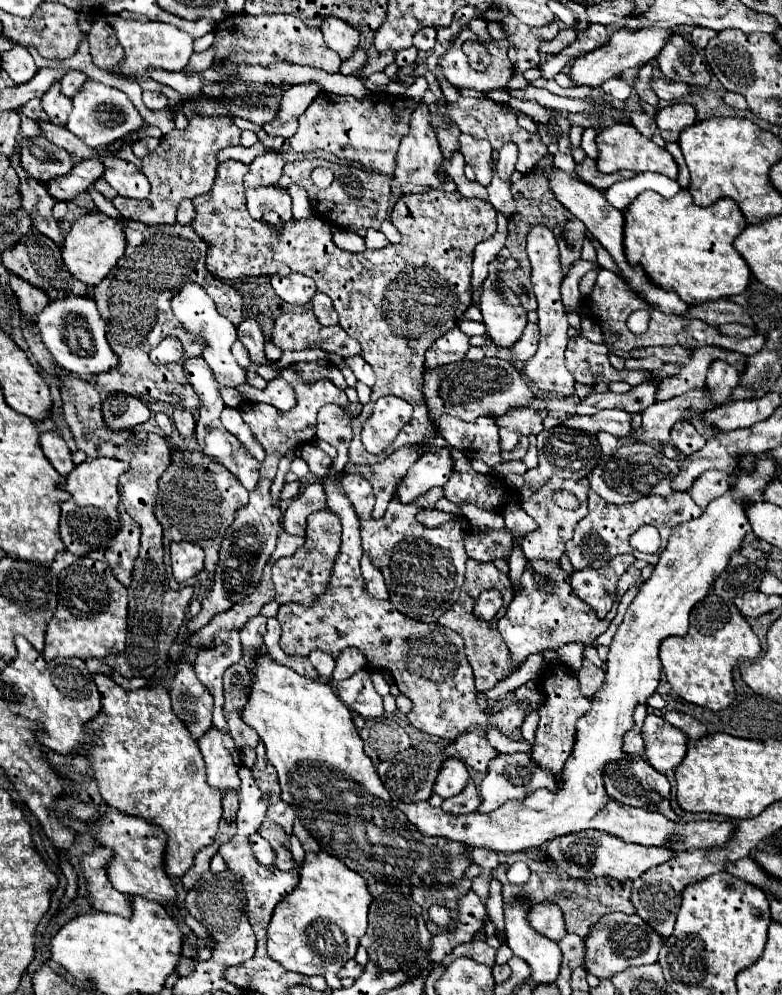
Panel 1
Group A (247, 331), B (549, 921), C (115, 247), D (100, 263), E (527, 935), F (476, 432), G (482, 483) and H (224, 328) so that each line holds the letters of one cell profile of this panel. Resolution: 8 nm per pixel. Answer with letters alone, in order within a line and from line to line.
A
B
C D
E
F
G
H

